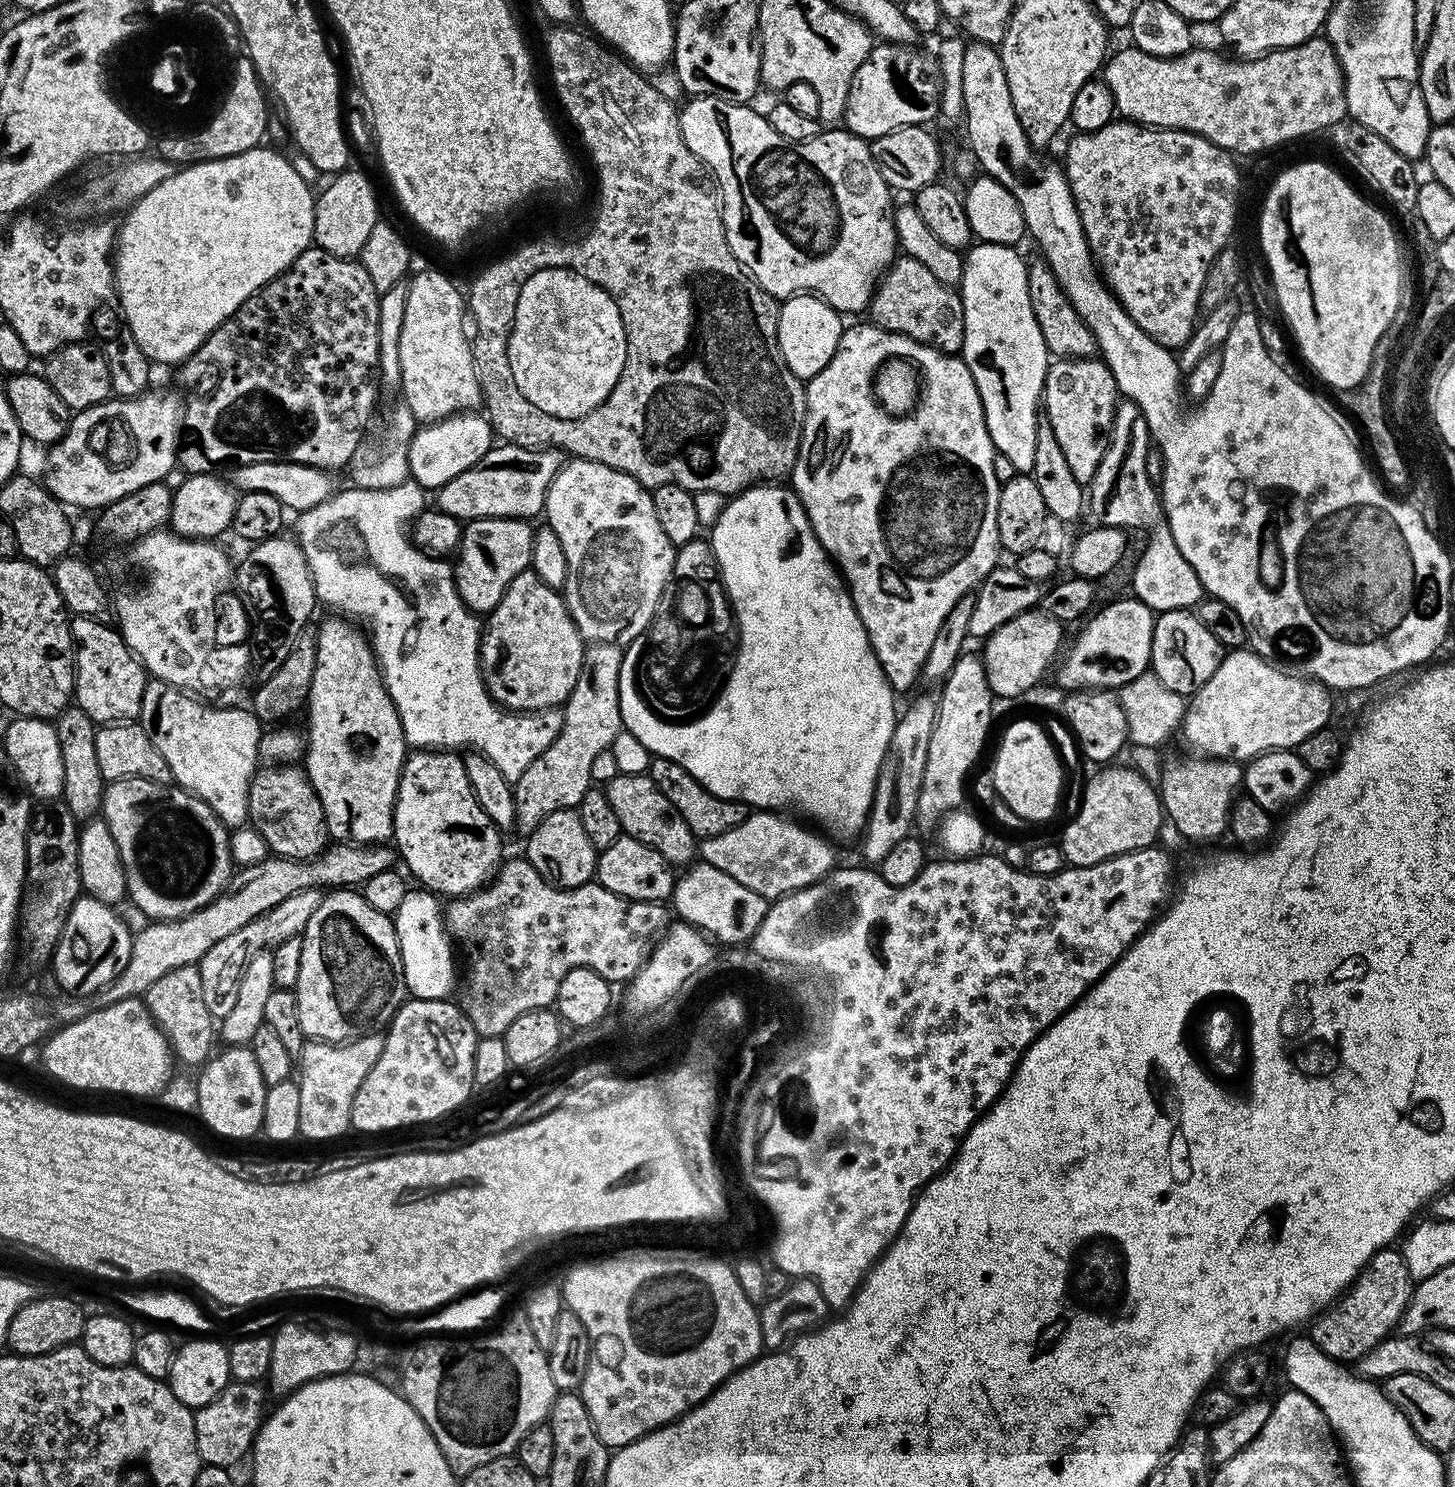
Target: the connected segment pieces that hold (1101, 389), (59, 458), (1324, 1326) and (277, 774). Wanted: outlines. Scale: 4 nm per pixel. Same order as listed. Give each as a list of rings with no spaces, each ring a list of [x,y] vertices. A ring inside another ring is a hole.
[[[1060,358],[1049,363],[1044,379],[1042,412],[1066,454],[1066,462],[1074,478],[1085,486],[1091,485],[1098,464],[1112,438],[1112,423],[1116,417],[1118,389],[1107,364],[1100,358]]]
[[[149,390],[141,392],[135,398],[109,398],[101,404],[79,409],[69,419],[64,437],[47,449],[48,461],[44,464],[42,483],[48,493],[69,509],[103,510],[114,501],[126,498],[126,494],[142,490],[142,486],[161,483],[164,476],[177,467],[178,449],[182,444],[182,421],[186,400],[179,391],[176,392],[160,393]]]
[[[1389,1246],[1374,1254],[1374,1258],[1370,1258],[1370,1262],[1362,1269],[1357,1276],[1351,1288],[1336,1301],[1334,1306],[1329,1306],[1315,1317],[1314,1323],[1311,1325],[1310,1338],[1318,1346],[1318,1350],[1322,1350],[1327,1356],[1337,1362],[1359,1362],[1364,1355],[1374,1350],[1383,1340],[1389,1339],[1399,1329],[1400,1320],[1404,1316],[1410,1298],[1414,1281],[1410,1270],[1406,1270],[1406,1262],[1404,1261],[1403,1251],[1397,1250],[1395,1247]]]
[[[277,763],[257,771],[248,791],[248,819],[268,844],[269,853],[286,860],[311,860],[329,847],[330,837],[322,802],[308,781],[307,771],[295,763]]]

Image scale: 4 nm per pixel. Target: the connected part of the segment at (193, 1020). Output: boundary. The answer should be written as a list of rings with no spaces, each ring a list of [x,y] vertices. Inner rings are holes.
[[[187,964],[162,974],[162,978],[158,978],[158,982],[148,988],[142,999],[148,1006],[148,1013],[156,1021],[156,1027],[168,1039],[173,1057],[179,1063],[181,1060],[184,1064],[200,1066],[209,1059],[213,1051],[214,1017],[210,1010],[206,1010],[206,1001],[202,998],[202,974],[197,965]]]

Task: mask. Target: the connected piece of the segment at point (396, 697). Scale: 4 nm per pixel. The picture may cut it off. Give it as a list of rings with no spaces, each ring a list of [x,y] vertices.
[[[412,478],[404,480],[393,488],[348,486],[345,492],[333,491],[332,495],[318,506],[299,513],[295,517],[296,533],[294,533],[294,539],[300,545],[302,554],[310,566],[310,574],[316,587],[317,601],[321,605],[329,604],[333,613],[353,622],[359,622],[370,633],[372,652],[376,656],[377,664],[380,666],[380,677],[384,679],[386,690],[390,694],[390,698],[398,710],[398,718],[402,722],[405,745],[416,750],[461,750],[460,748],[465,747],[464,749],[478,752],[490,762],[494,762],[494,766],[498,766],[498,770],[502,770],[504,777],[514,782],[524,773],[526,766],[530,766],[530,762],[534,762],[534,758],[538,758],[538,754],[542,754],[542,750],[546,750],[546,746],[550,746],[550,742],[554,742],[554,738],[558,738],[558,734],[562,730],[564,714],[560,708],[543,708],[541,712],[510,712],[507,708],[500,707],[496,703],[496,699],[488,693],[484,678],[480,675],[480,633],[482,624],[481,621],[476,621],[479,620],[477,613],[468,609],[458,594],[453,565],[448,560],[435,560],[432,556],[427,556],[410,539],[408,527],[419,513],[425,511],[424,496],[426,496],[425,489],[421,488],[419,483]]]

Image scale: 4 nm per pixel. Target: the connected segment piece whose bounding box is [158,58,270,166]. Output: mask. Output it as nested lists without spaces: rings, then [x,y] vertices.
[[[240,58],[235,61],[233,82],[234,86],[230,88],[232,96],[229,96],[228,104],[224,106],[220,116],[217,116],[216,123],[212,124],[210,134],[203,135],[198,140],[186,137],[176,141],[162,140],[158,144],[159,159],[169,160],[170,163],[177,166],[201,164],[207,160],[230,158],[234,154],[242,154],[246,150],[261,147],[265,143],[270,123],[270,117],[268,117],[269,97],[266,95],[260,75],[256,72],[256,67],[253,66],[251,60]]]

